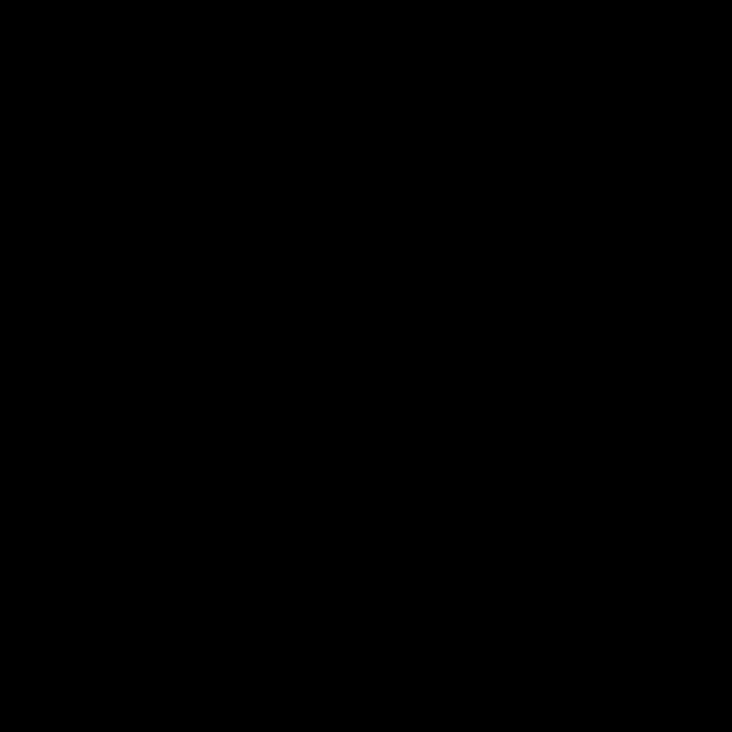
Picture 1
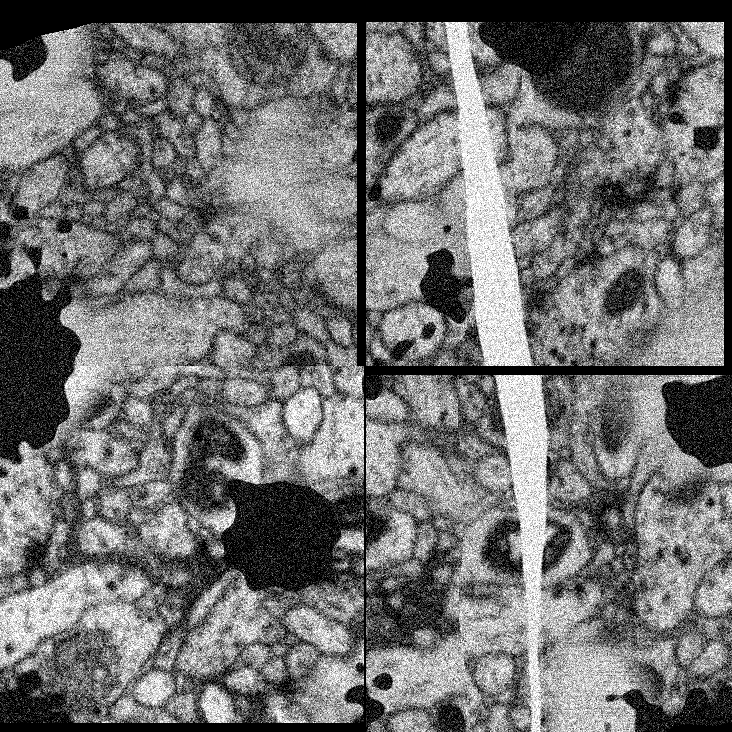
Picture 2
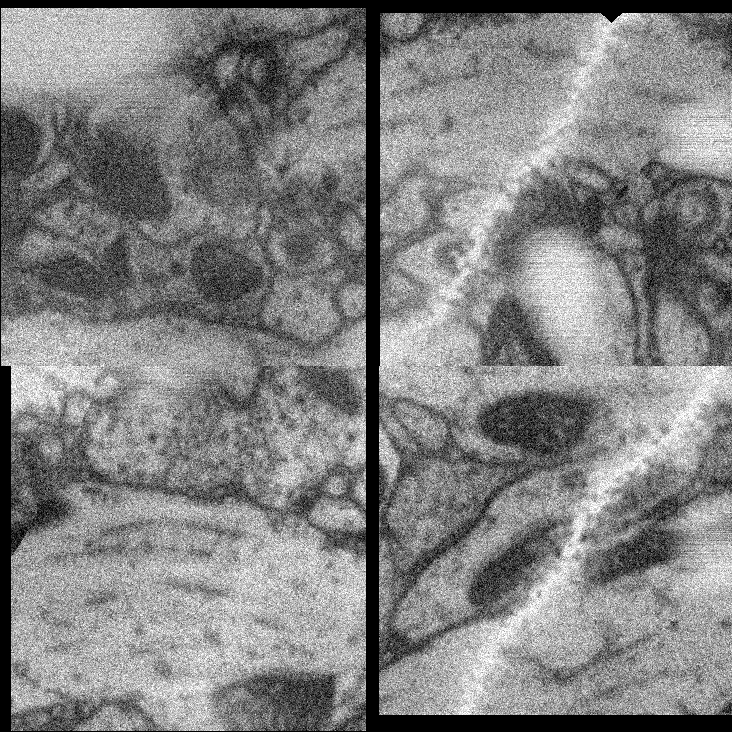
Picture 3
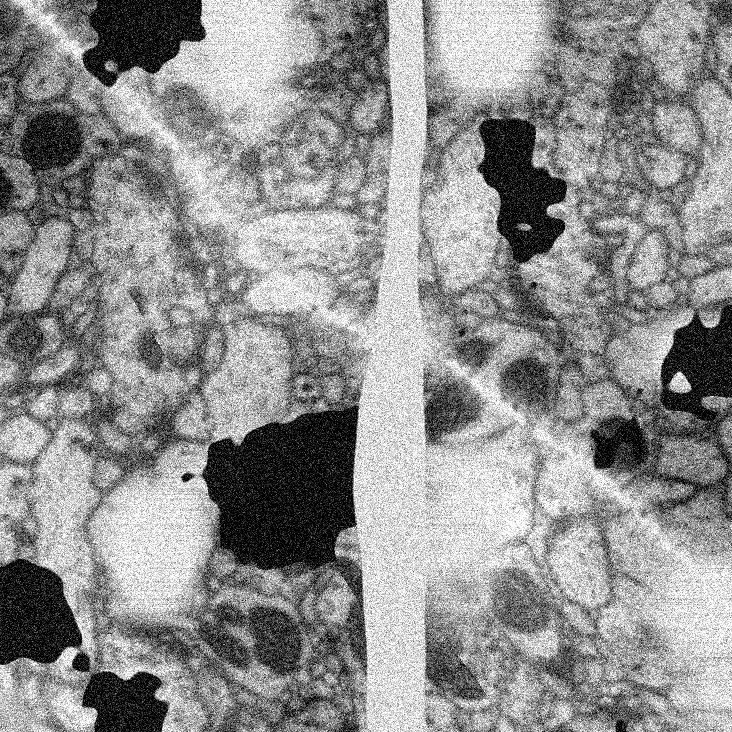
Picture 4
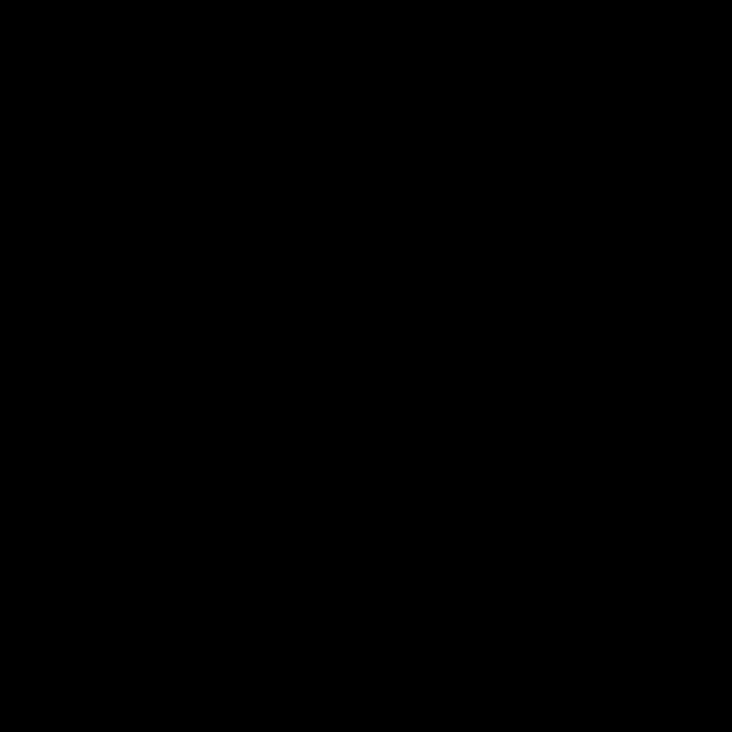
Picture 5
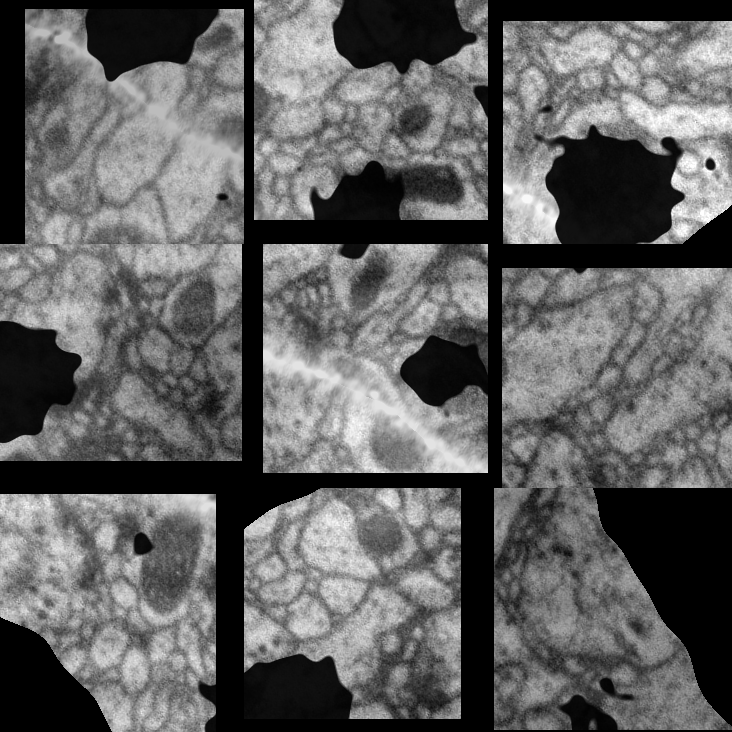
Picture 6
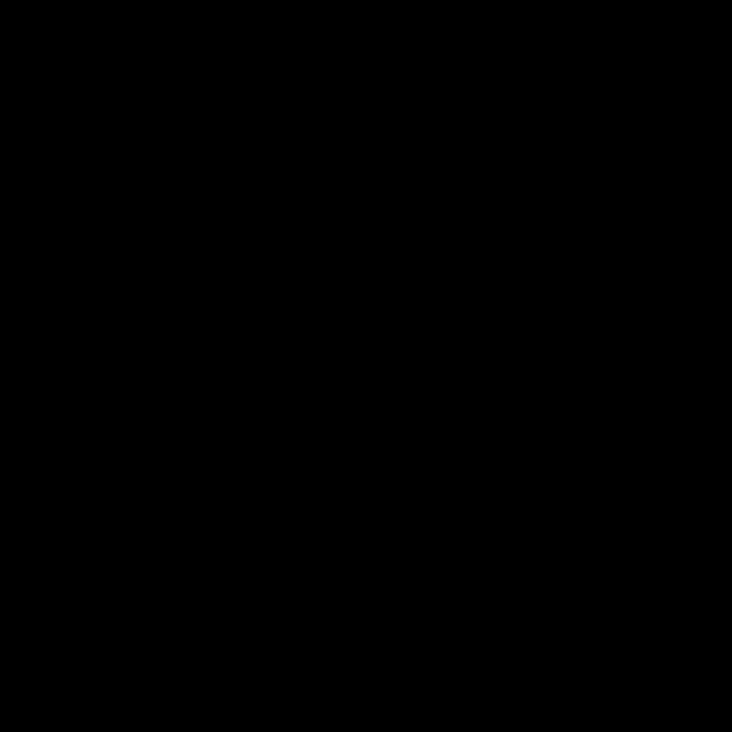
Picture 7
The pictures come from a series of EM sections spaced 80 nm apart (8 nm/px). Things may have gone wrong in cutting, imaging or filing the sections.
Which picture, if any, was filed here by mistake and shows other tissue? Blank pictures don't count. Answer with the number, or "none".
3

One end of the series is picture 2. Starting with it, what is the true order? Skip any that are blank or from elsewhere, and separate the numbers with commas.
2, 6, 4

